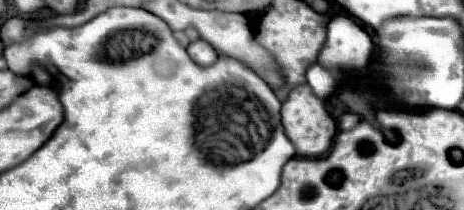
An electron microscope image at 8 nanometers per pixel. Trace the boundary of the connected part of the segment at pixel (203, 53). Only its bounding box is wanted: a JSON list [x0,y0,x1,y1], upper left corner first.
[188,39,218,67]

